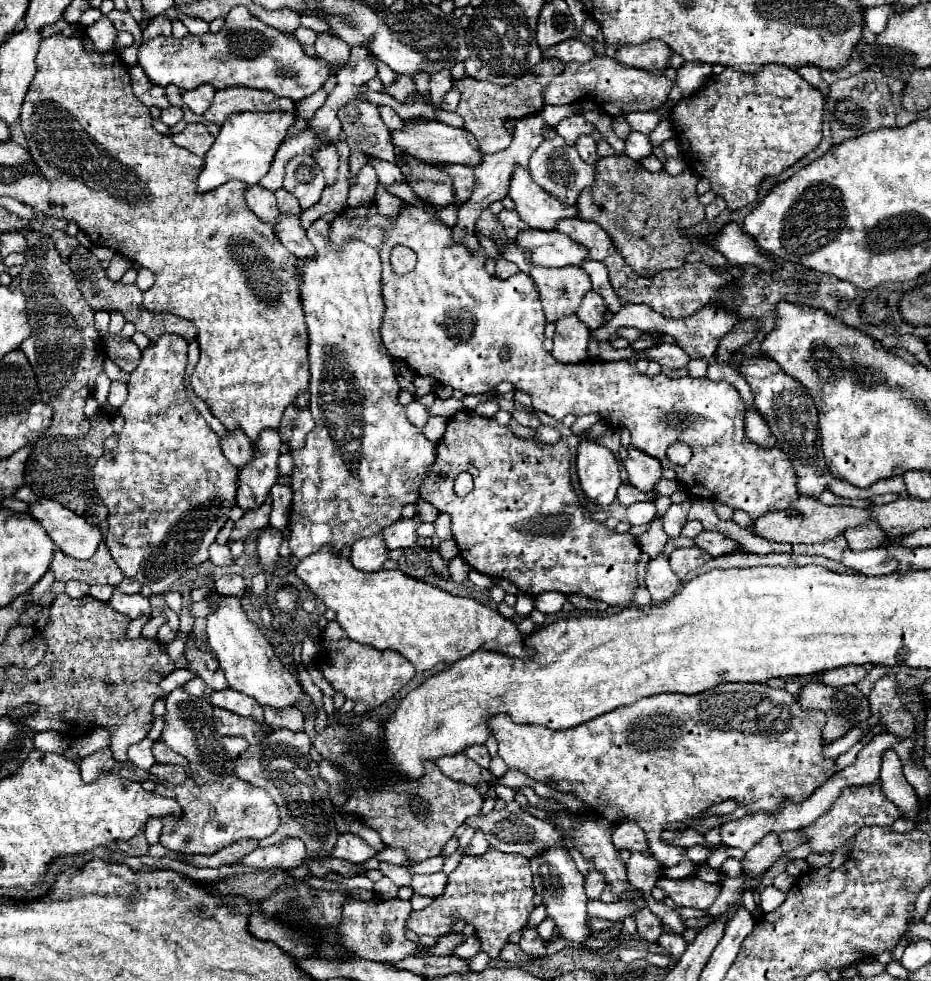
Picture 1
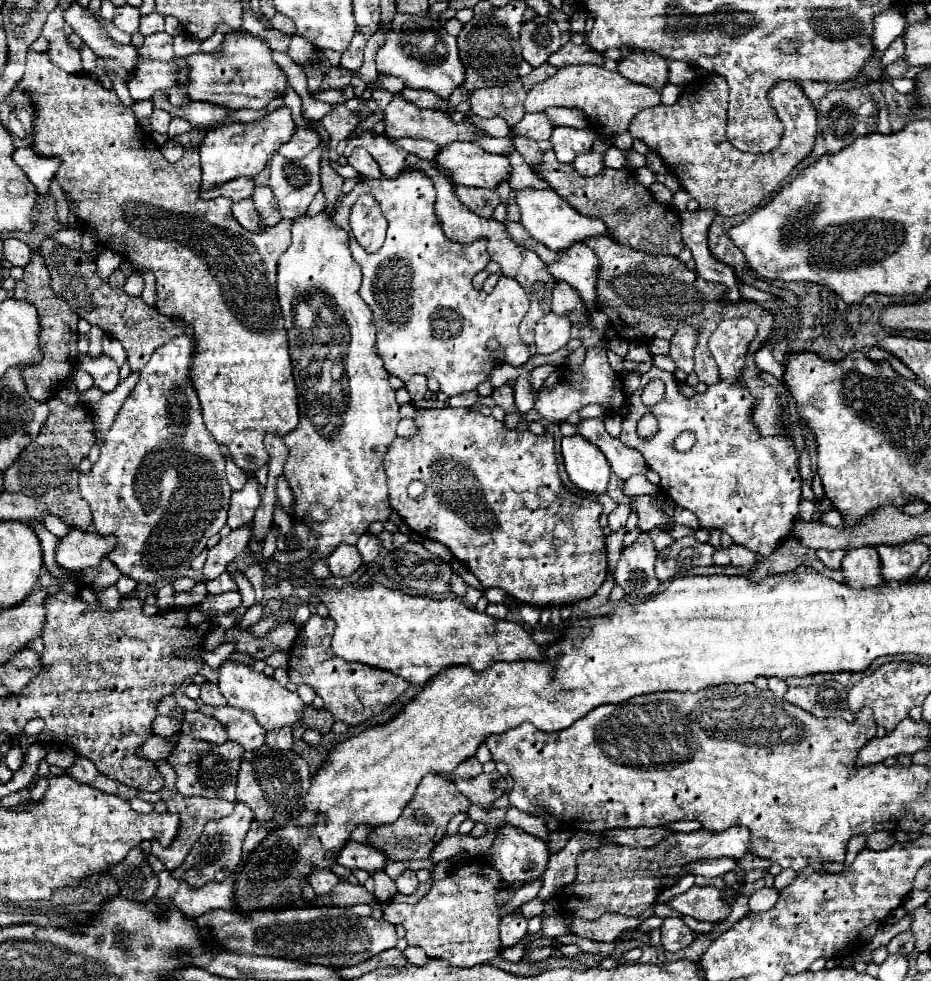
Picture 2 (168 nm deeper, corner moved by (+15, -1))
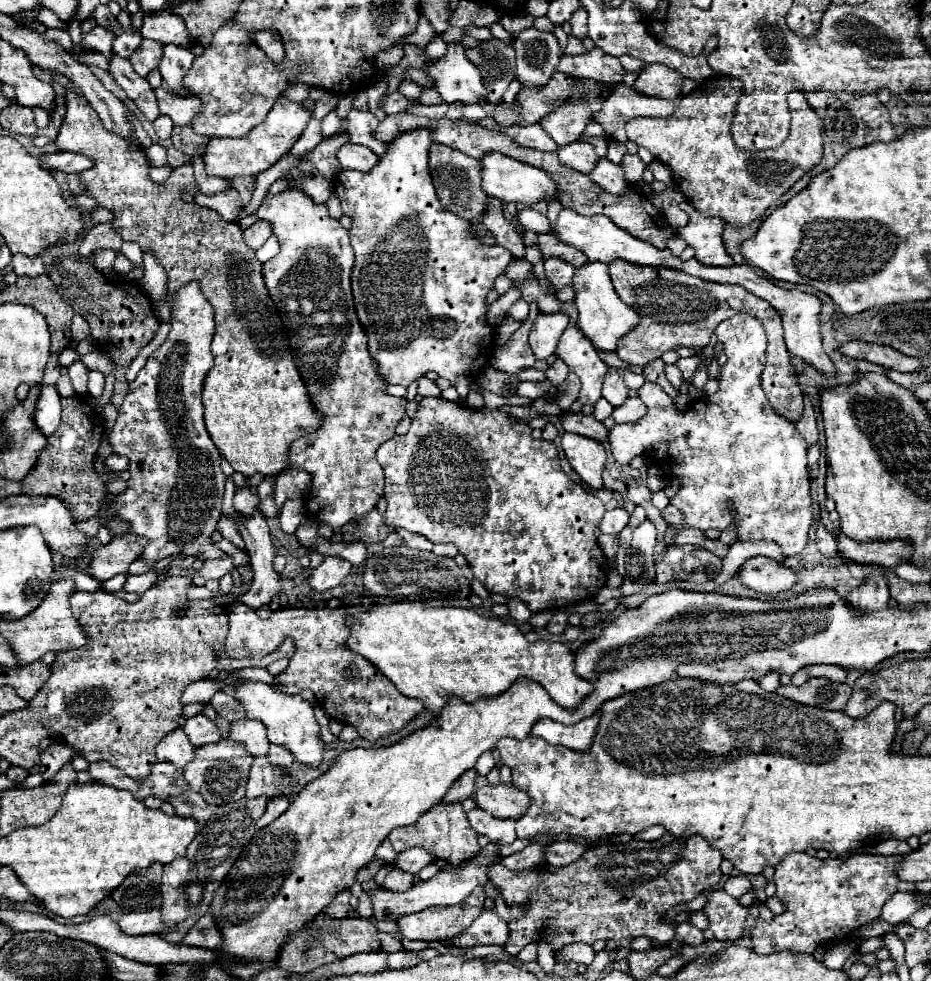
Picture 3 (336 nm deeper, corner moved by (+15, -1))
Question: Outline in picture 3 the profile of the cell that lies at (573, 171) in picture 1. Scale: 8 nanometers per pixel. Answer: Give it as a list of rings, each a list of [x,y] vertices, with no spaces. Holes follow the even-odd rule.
[[[537,124],[533,126],[509,126],[509,128],[499,128],[501,132],[505,130],[507,136],[511,136],[517,144],[525,146],[525,148],[533,148],[533,150],[541,150],[541,152],[555,152],[557,144],[553,142],[551,136],[545,136],[545,132],[541,132],[541,128],[537,128]]]

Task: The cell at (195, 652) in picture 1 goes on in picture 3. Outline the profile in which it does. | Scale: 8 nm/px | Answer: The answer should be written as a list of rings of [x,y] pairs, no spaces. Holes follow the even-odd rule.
[[[223,690],[215,692],[209,704],[211,704],[211,706],[215,708],[215,712],[217,712],[223,720],[227,720],[227,722],[233,722],[233,720],[241,720],[241,718],[245,718],[245,712],[243,712],[241,704],[237,704],[237,700],[235,700],[231,694],[223,692]]]

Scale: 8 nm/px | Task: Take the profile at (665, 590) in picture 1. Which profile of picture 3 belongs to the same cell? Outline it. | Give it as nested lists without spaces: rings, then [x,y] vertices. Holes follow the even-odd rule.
[[[645,520],[637,528],[625,528],[619,532],[619,552],[617,552],[617,572],[623,582],[619,586],[623,596],[637,594],[655,582],[655,560],[653,550],[657,542],[655,526]]]

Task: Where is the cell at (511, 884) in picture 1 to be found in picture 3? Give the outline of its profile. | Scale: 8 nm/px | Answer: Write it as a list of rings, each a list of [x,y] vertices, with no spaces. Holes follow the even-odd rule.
[[[477,886],[475,892],[455,906],[435,906],[421,912],[401,916],[397,920],[403,938],[407,940],[453,940],[465,928],[473,924],[473,920],[481,914],[481,902],[485,900],[483,886]]]

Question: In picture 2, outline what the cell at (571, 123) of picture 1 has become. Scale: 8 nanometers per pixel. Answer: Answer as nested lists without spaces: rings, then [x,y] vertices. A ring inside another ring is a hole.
[[[557,126],[553,130],[551,142],[553,142],[553,150],[557,154],[557,160],[571,164],[579,154],[591,152],[593,142],[595,142],[595,132],[589,128],[577,130],[577,128]]]

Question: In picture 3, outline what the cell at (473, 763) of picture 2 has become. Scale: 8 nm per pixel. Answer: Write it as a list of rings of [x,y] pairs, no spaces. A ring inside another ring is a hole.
[[[471,768],[465,774],[461,774],[461,778],[451,784],[451,788],[447,790],[443,800],[445,802],[463,802],[465,798],[473,796],[473,792],[475,792],[475,778],[477,778],[475,768]]]

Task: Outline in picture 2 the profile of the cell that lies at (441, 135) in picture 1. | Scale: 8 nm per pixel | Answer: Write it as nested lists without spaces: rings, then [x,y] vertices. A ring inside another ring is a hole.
[[[453,142],[445,146],[437,162],[451,172],[457,184],[473,188],[497,188],[497,180],[509,180],[511,164],[505,156],[485,152],[477,142]]]

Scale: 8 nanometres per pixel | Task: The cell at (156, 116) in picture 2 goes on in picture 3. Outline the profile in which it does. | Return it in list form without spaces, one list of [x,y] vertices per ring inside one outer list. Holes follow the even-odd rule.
[[[159,116],[155,122],[153,122],[153,128],[157,132],[159,138],[171,138],[171,132],[173,132],[173,122],[169,120],[169,116]]]

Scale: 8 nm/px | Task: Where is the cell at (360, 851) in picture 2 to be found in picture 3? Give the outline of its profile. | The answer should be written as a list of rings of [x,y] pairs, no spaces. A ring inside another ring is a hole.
[[[407,848],[405,852],[397,854],[397,858],[393,862],[385,862],[383,868],[417,874],[423,866],[431,864],[433,860],[435,860],[435,856],[429,854],[429,852],[425,852],[425,850],[421,850],[421,848]]]

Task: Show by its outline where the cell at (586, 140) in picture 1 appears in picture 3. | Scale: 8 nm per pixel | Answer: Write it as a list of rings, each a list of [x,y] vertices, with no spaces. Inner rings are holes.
[[[601,158],[595,164],[593,172],[589,172],[589,178],[595,184],[601,184],[601,188],[607,188],[613,194],[617,194],[617,192],[621,192],[621,190],[627,188],[627,182],[625,182],[625,176],[623,176],[621,166],[609,162],[607,158]]]

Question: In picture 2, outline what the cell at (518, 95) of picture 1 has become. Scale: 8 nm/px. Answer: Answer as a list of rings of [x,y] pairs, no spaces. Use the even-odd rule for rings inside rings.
[[[481,88],[475,90],[471,96],[471,110],[481,118],[495,118],[501,116],[507,120],[509,126],[517,124],[521,116],[525,116],[525,94],[511,94],[503,92],[501,88]]]

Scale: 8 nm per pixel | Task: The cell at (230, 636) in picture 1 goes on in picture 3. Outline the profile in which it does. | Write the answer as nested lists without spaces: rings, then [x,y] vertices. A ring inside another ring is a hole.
[[[237,680],[233,684],[233,696],[245,708],[245,716],[261,720],[267,728],[267,738],[273,744],[287,746],[293,752],[295,760],[309,764],[309,766],[317,766],[323,760],[325,744],[319,734],[319,724],[315,722],[315,716],[313,716],[313,706],[307,700],[303,700],[299,694],[289,696],[289,694],[277,690],[275,686],[269,686],[263,682]]]

